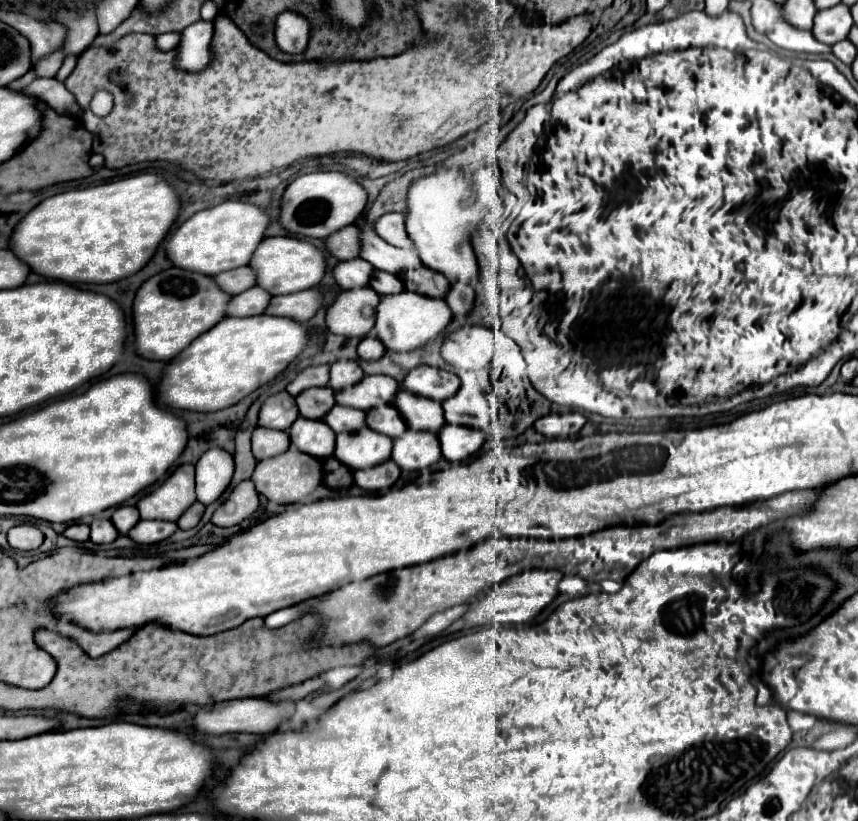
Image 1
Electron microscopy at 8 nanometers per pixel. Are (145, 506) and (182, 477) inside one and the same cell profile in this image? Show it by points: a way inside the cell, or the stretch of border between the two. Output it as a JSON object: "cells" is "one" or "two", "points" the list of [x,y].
{"cells":"one","points":[[164,493]]}

